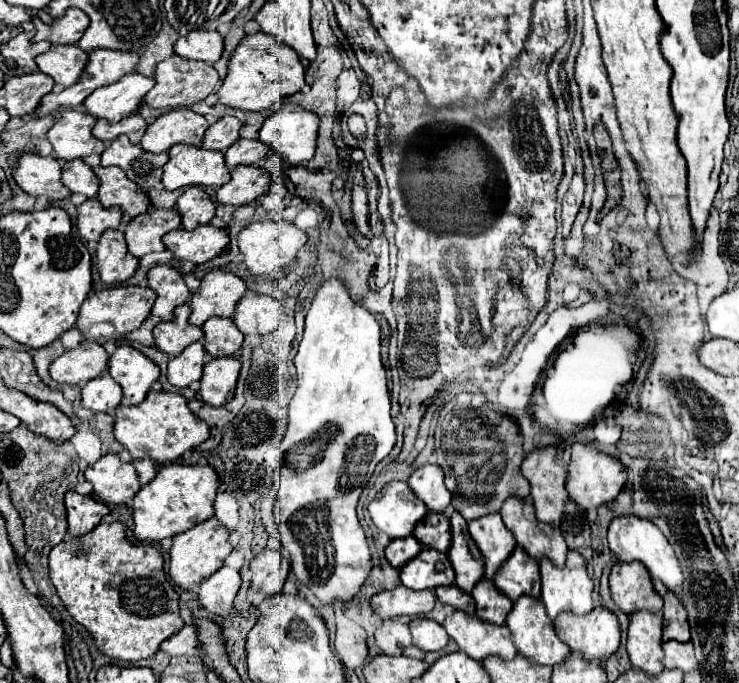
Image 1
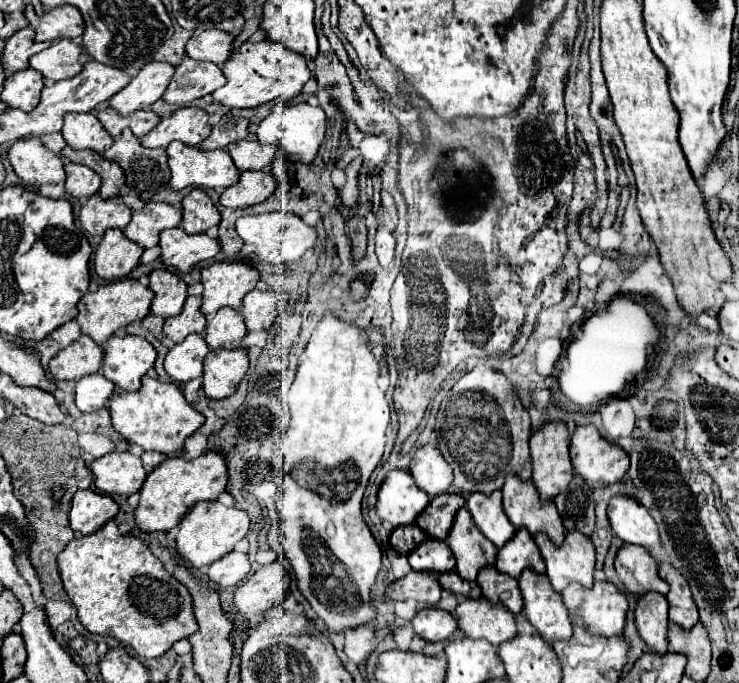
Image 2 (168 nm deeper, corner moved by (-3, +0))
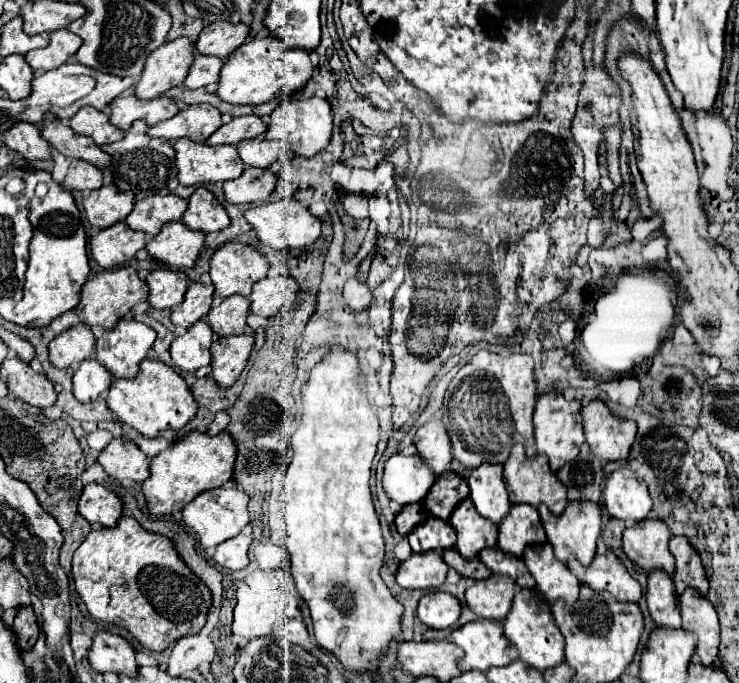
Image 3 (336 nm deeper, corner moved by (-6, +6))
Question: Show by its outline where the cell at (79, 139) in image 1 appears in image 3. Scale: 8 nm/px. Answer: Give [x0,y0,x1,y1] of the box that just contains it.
[69,106,125,146]

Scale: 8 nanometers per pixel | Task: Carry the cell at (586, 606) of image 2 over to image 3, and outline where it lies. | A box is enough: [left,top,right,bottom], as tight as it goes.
[567,550,641,602]

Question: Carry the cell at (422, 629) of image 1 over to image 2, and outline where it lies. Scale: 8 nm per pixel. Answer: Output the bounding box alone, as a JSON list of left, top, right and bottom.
[412,608,458,642]

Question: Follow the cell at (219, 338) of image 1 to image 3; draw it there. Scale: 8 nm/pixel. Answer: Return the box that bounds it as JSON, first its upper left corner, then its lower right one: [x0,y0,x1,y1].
[207,296,251,336]

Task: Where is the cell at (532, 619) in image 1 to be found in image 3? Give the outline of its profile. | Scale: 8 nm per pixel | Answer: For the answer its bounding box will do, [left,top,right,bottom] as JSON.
[523,544,579,604]

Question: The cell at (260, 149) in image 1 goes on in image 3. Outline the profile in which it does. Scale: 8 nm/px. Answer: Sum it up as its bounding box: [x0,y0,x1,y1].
[235,138,279,168]

